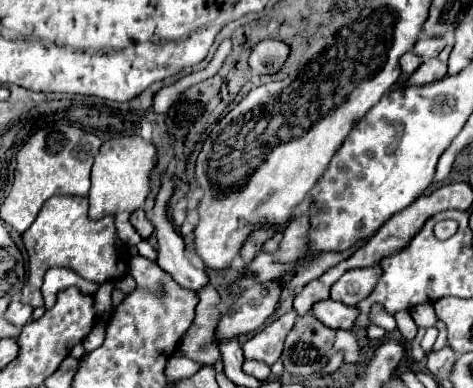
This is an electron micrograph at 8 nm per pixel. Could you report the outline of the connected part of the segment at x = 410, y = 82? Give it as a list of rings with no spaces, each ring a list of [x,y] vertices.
[[[430,58],[430,60],[424,60],[412,76],[408,76],[404,86],[426,86],[444,76],[446,76],[446,64],[442,64],[438,58]]]

